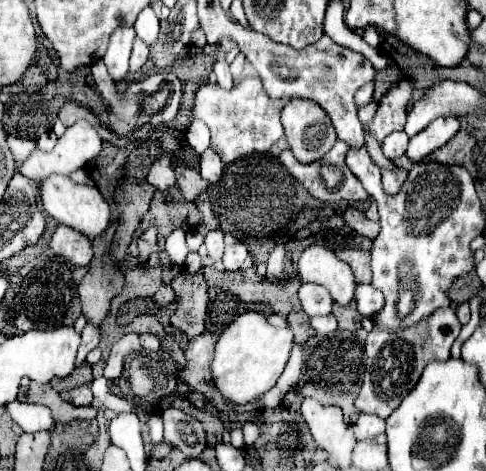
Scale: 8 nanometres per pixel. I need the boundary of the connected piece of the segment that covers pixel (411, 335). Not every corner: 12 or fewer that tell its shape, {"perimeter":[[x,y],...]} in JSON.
{"perimeter":[[453,308],[365,340],[357,410],[387,418],[431,360],[447,360]]}

